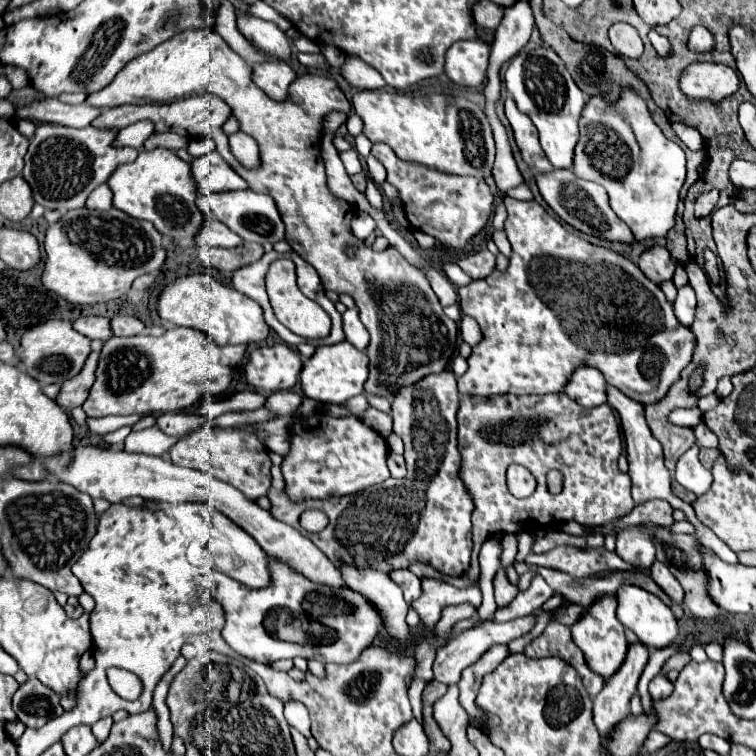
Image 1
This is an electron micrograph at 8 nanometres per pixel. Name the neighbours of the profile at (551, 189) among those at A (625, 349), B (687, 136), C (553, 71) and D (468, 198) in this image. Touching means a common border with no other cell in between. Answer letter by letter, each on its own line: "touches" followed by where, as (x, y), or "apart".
A: touches (577, 231)
B: apart
C: touches (561, 168)
D: apart

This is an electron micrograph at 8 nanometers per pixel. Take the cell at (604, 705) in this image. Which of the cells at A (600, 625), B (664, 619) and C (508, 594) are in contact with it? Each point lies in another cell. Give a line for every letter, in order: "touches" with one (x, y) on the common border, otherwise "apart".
A: touches (621, 663)
B: touches (644, 644)
C: apart

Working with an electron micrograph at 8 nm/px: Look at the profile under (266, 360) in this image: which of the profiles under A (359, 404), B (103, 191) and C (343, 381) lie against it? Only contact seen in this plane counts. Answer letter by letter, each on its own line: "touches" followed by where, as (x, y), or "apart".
A: apart
B: apart
C: touches (301, 370)

